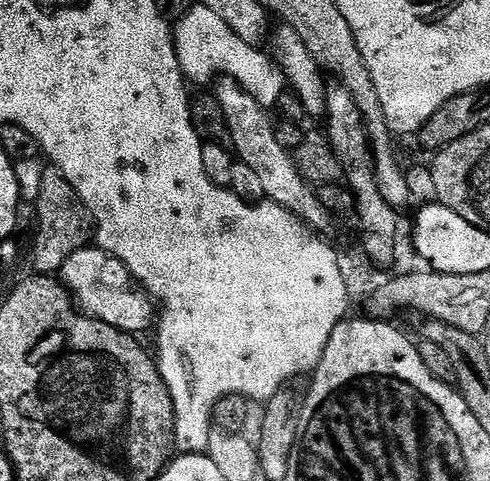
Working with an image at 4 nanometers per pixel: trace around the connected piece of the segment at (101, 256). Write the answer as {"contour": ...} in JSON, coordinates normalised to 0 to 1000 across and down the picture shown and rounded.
{"contour":[[[176,507],[161,524],[147,528],[120,563],[120,584],[141,605],[163,651],[227,674],[253,694],[288,699],[302,678],[306,684],[314,676],[316,636],[304,613],[271,584],[259,555],[196,509]]]}

